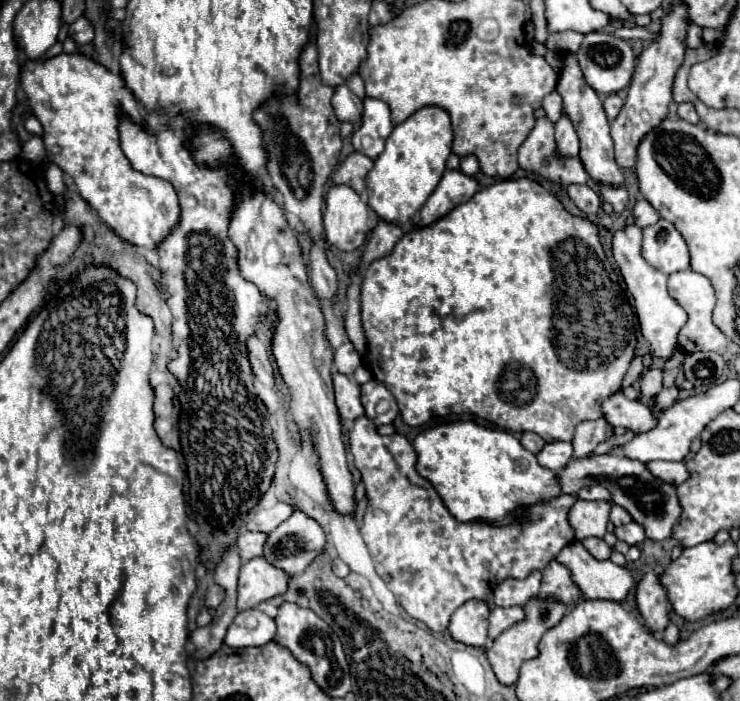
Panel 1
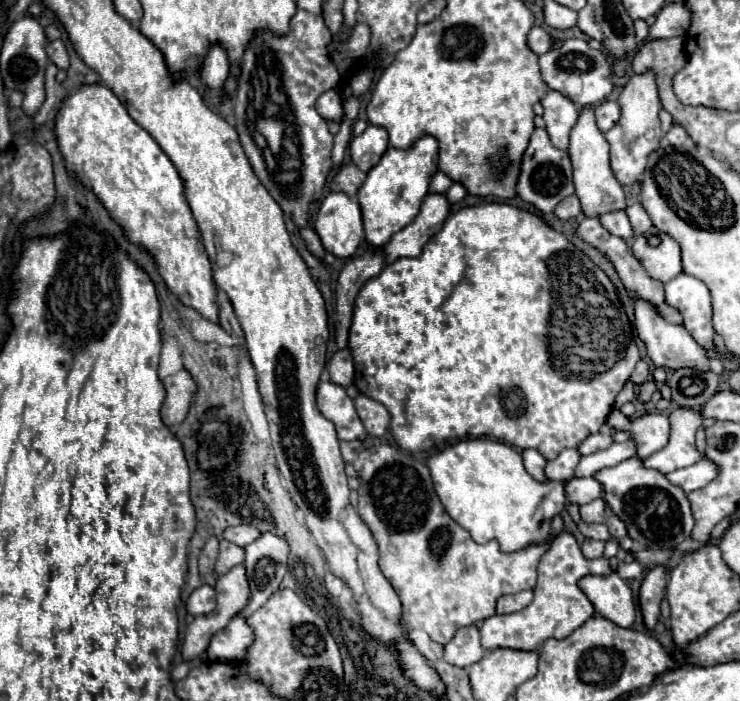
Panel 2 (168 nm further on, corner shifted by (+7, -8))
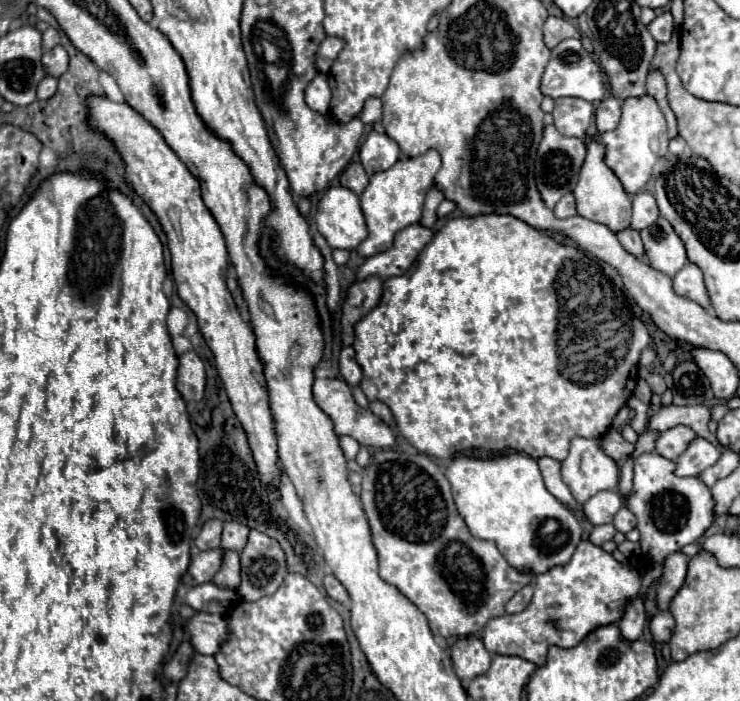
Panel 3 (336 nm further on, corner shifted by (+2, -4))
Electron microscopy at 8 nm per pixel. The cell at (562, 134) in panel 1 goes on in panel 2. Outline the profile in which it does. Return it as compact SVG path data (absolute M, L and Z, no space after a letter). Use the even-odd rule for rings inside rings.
M548 91L548 95L542 99L542 105L544 105L542 117L546 121L550 141L554 143L554 147L568 149L570 131L580 117L580 107L556 91Z

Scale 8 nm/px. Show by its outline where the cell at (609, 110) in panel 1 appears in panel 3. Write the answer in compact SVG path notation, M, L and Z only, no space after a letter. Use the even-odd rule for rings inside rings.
M607 97L603 99L597 109L595 109L595 121L597 121L597 131L613 131L621 119L621 101L617 97Z

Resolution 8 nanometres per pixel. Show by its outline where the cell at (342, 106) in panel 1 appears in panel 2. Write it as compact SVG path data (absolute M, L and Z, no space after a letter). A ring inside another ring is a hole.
M332 89L322 93L316 99L316 111L326 119L326 121L342 121L342 99L340 95Z

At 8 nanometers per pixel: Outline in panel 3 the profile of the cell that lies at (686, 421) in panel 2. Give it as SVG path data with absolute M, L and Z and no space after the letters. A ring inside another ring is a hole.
M697 437L693 439L693 443L689 443L689 447L675 459L675 473L679 477L695 477L699 475L703 469L711 467L713 463L717 463L717 459L721 457L721 451L717 449L717 445L713 445L711 441Z

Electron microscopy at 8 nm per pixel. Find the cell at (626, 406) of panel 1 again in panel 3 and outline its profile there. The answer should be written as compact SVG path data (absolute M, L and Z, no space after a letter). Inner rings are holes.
M671 427L669 431L663 431L657 437L655 453L673 461L685 451L685 447L691 439L695 439L695 433L689 427Z

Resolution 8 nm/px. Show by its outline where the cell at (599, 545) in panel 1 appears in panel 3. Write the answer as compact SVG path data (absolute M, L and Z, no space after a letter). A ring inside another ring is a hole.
M599 525L599 527L595 527L595 529L591 531L589 541L591 541L593 545L601 547L605 541L611 541L613 535L615 535L615 527L613 527L613 525Z

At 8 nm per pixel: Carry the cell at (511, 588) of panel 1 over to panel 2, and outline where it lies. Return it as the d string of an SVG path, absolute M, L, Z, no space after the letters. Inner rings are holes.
M520 591L516 595L506 595L498 599L496 613L516 613L532 601L532 591Z

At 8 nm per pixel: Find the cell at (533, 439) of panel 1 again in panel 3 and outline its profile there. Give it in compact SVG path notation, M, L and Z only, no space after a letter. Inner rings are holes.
M541 457L537 459L539 467L541 467L541 475L543 475L543 481L545 481L545 487L551 495L555 495L563 505L567 505L569 509L573 511L581 511L581 503L577 503L573 499L573 493L569 491L569 487L563 483L561 479L561 463L551 459L551 457Z

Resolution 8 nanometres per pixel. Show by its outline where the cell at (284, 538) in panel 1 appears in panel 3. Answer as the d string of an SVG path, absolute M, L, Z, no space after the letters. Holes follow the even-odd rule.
M251 531L241 553L241 585L239 597L253 603L265 595L273 595L287 575L285 553L281 545L261 531Z

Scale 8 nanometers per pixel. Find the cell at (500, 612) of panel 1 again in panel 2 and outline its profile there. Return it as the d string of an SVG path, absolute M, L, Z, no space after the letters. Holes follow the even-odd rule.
M560 533L552 547L544 553L538 565L538 583L534 587L534 599L520 613L512 615L494 615L488 617L480 627L482 647L484 649L516 649L516 651L538 651L538 647L554 637L564 639L590 617L594 617L594 607L586 599L584 591L578 587L578 581L586 575L610 575L612 567L606 557L586 559L576 543L574 535Z

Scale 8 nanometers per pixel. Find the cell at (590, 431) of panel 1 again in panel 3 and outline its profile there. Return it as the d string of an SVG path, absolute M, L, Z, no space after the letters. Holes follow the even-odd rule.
M611 427L603 437L601 437L601 447L605 447L605 453L615 459L615 461L623 461L631 455L633 451L633 443L627 443L621 437L621 431L617 431L615 427Z

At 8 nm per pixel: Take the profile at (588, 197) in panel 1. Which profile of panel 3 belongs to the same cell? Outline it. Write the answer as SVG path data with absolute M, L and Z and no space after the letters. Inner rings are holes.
M569 193L569 195L563 195L561 201L555 205L555 215L559 219L569 219L569 217L575 217L577 215L577 209L575 209L575 197Z

